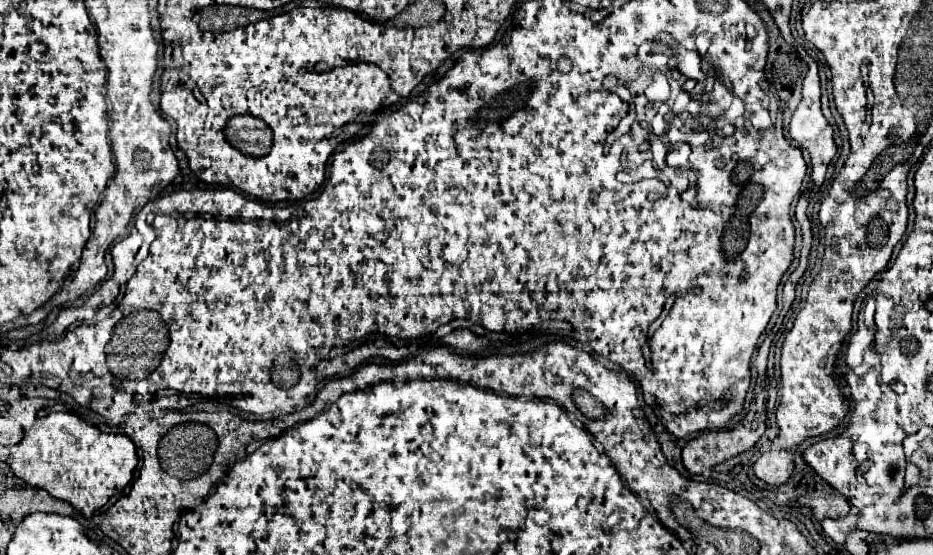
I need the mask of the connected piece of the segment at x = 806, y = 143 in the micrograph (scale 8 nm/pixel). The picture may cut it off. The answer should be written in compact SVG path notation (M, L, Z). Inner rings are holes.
M804 82L804 88L802 88L802 102L798 104L794 116L792 116L792 122L790 122L790 138L806 148L810 152L810 160L812 160L812 182L816 189L820 188L824 183L824 176L826 176L826 168L830 164L830 160L836 156L838 148L836 148L836 142L834 142L834 130L832 126L828 124L828 120L824 118L821 110L821 87L820 82Z

